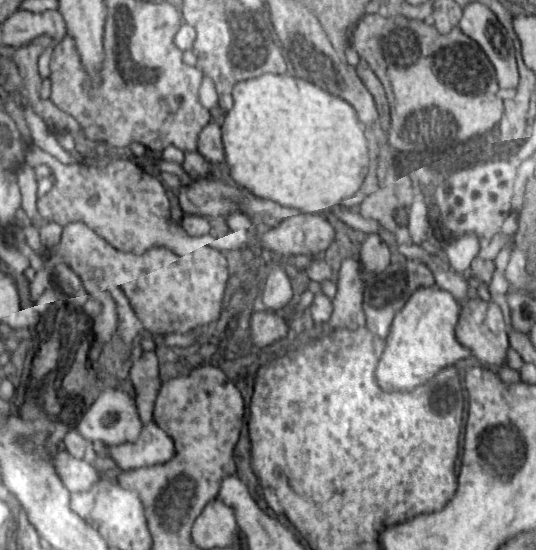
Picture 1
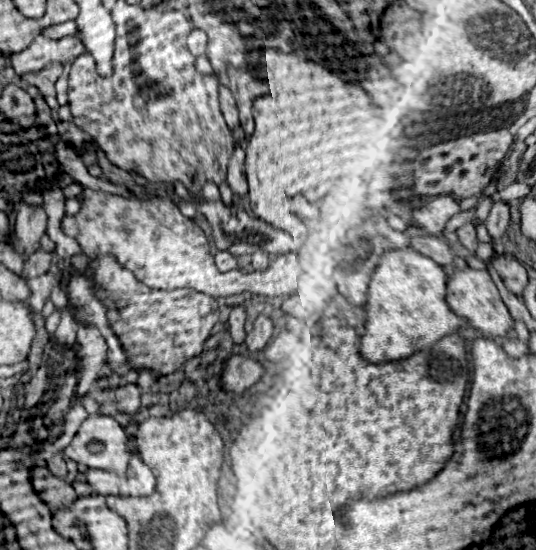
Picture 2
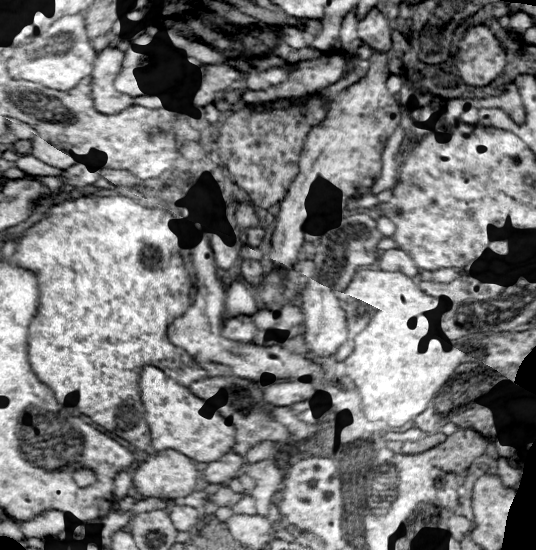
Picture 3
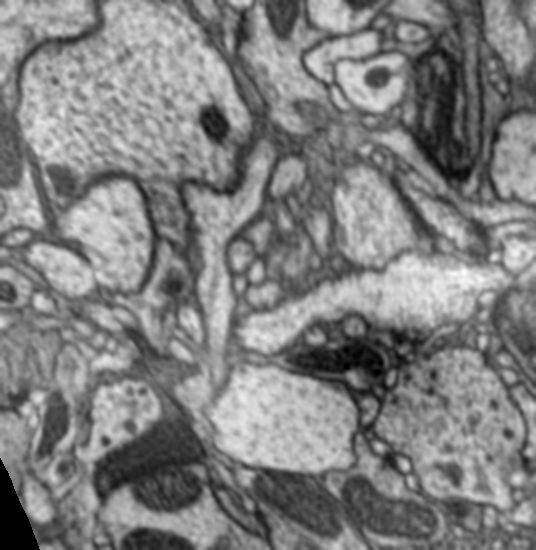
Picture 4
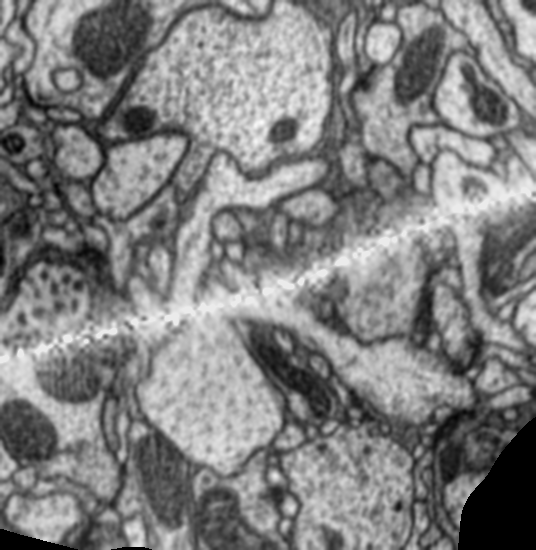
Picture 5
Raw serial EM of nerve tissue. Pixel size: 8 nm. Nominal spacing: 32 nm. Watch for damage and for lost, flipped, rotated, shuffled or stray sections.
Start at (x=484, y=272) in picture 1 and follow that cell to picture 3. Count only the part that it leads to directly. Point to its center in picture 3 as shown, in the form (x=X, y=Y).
(x=224, y=499)

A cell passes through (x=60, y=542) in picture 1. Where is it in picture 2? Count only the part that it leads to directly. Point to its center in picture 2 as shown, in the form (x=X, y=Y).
(x=10, y=471)

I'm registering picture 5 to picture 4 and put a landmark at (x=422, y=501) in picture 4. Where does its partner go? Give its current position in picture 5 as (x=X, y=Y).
(x=284, y=549)

